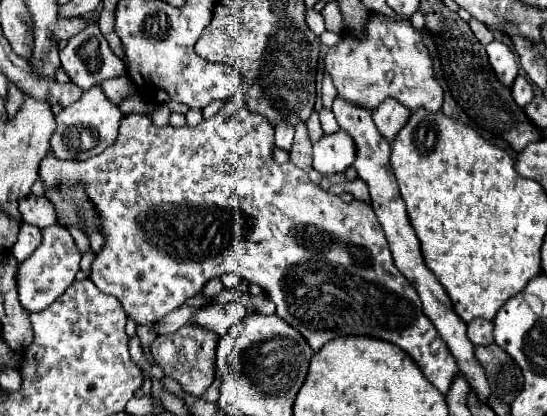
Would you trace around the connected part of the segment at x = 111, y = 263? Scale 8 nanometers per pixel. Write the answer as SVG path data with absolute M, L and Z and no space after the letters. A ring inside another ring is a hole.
M238 87L238 91L224 101L224 107L210 119L204 119L196 127L173 127L164 125L164 127L156 127L152 123L148 115L124 115L122 125L120 125L120 133L118 139L112 147L108 147L106 151L102 151L96 157L90 157L86 161L60 161L54 155L48 155L42 163L40 163L40 179L44 181L44 187L56 187L56 185L68 185L68 183L76 183L76 181L86 181L86 191L88 197L92 199L92 203L96 203L96 209L100 211L100 219L104 219L104 229L102 233L106 235L106 245L104 249L98 253L91 265L91 273L89 278L94 282L96 287L108 295L114 295L122 307L126 309L126 313L136 319L136 323L156 323L156 319L164 317L166 313L178 309L188 297L198 295L202 291L202 287L206 285L206 281L210 281L212 277L222 277L226 273L236 273L244 279L248 279L250 283L256 283L264 289L264 293L276 303L276 315L282 317L286 323L290 323L292 327L296 327L306 341L310 343L310 347L314 351L318 351L324 343L328 343L330 339L336 339L340 335L370 335L376 339L384 339L390 341L398 347L402 347L414 361L416 365L422 369L422 373L428 377L428 381L442 393L448 393L456 375L460 373L458 363L454 359L454 355L450 353L450 349L446 347L446 343L440 339L440 333L436 331L436 327L432 325L432 321L424 315L422 311L422 301L416 293L416 289L406 281L406 277L396 269L386 235L382 231L382 225L374 213L374 209L362 201L352 201L352 203L342 203L340 197L322 191L318 185L314 185L310 181L310 177L298 169L292 163L278 163L272 155L274 151L274 127L270 125L270 121L264 115L252 113L246 107L246 97L244 91ZM390 271L392 275L386 277L384 273Z

